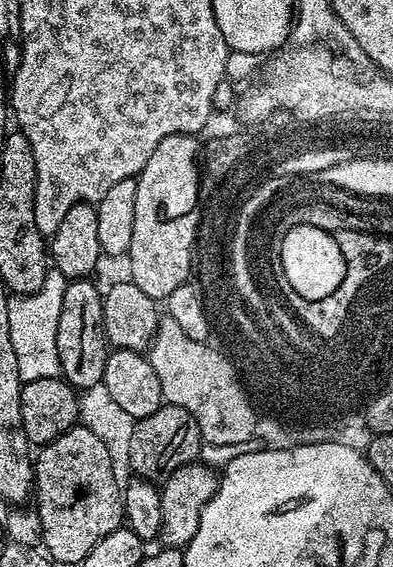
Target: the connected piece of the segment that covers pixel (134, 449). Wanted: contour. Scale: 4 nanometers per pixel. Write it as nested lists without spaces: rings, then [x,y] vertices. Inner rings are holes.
[[[163,403],[152,415],[135,420],[129,448],[131,467],[139,478],[161,483],[180,467],[191,464],[201,454],[203,444],[202,433],[189,411]]]

